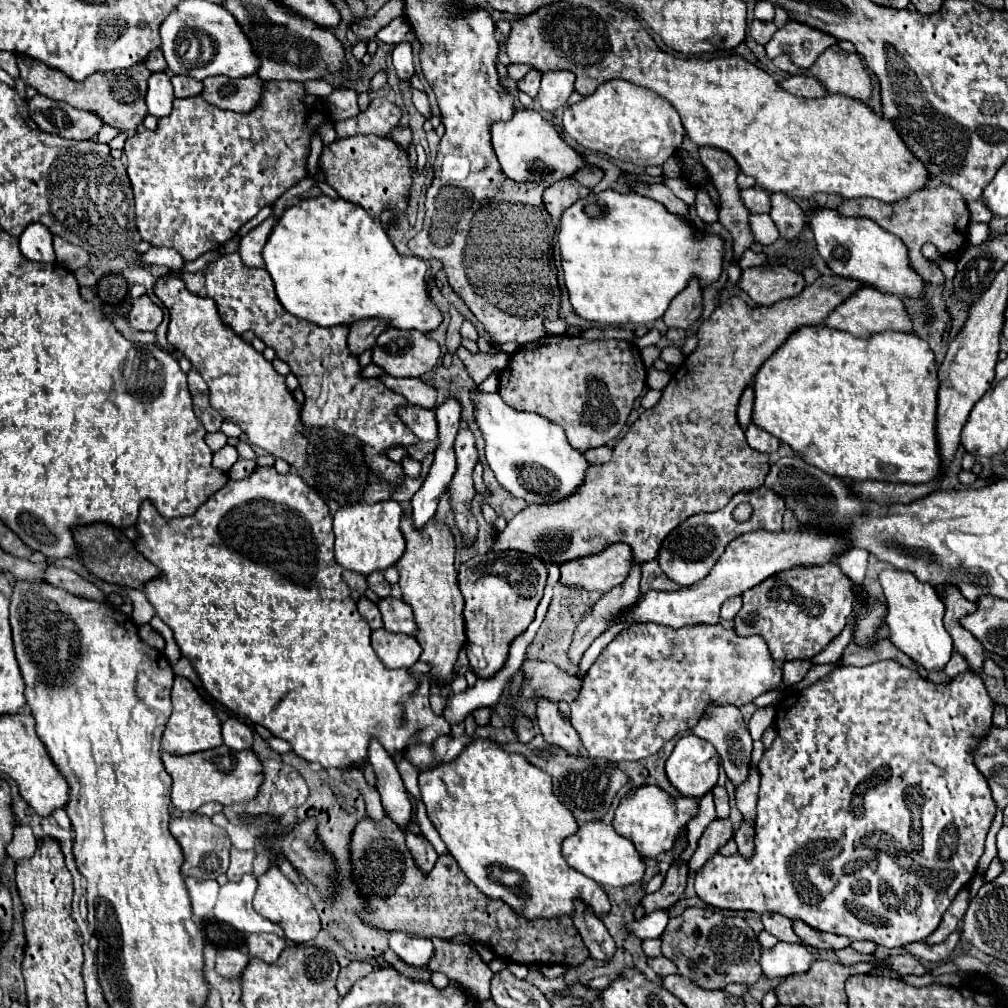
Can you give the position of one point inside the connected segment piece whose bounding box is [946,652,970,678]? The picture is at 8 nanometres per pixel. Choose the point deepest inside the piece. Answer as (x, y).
(957, 665)

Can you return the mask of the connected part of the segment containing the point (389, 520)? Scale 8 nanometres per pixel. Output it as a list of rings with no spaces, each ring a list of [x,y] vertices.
[[[384,500],[376,504],[354,504],[340,508],[334,514],[334,534],[336,534],[336,562],[346,568],[360,572],[364,576],[386,570],[392,564],[400,560],[404,554],[406,542],[400,532],[400,518],[402,518],[402,506],[394,500]]]

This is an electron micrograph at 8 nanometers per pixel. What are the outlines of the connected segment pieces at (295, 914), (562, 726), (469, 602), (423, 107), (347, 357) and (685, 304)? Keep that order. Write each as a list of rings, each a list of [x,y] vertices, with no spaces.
[[[272,866],[264,876],[258,878],[258,890],[254,896],[254,908],[258,914],[274,922],[284,930],[284,936],[296,944],[304,944],[320,932],[320,918],[318,912],[314,910],[312,902],[308,896],[300,894],[298,888],[280,872],[278,866]]]
[[[536,700],[536,724],[542,730],[542,736],[554,744],[560,746],[562,750],[566,750],[568,754],[576,756],[580,754],[582,742],[576,734],[576,730],[572,728],[568,716],[564,716],[558,710],[558,704],[552,700]]]
[[[488,552],[472,566],[472,560],[458,568],[458,584],[464,596],[464,624],[466,624],[466,656],[478,678],[494,678],[508,660],[510,644],[516,636],[526,632],[534,620],[542,590],[546,584],[548,566],[524,552]]]
[[[412,88],[412,100],[414,100],[414,106],[416,110],[424,116],[424,118],[430,118],[432,116],[432,110],[430,110],[430,102],[428,102],[428,96],[424,92],[418,92]]]
[[[238,252],[218,256],[208,264],[204,276],[206,282],[198,294],[214,298],[220,320],[238,336],[246,330],[252,330],[266,346],[276,350],[278,358],[282,358],[292,368],[306,396],[302,408],[304,426],[336,428],[356,436],[364,444],[370,470],[386,482],[400,482],[404,470],[400,464],[386,458],[386,450],[392,446],[418,442],[418,438],[396,416],[396,408],[408,402],[404,396],[388,390],[378,378],[360,378],[362,368],[358,358],[352,356],[346,346],[348,326],[320,328],[312,322],[288,314],[274,294],[274,284],[268,272],[264,268],[254,270],[244,266]]]
[[[694,278],[670,304],[664,314],[664,322],[668,328],[690,328],[696,320],[700,320],[704,312],[704,298],[700,282]]]

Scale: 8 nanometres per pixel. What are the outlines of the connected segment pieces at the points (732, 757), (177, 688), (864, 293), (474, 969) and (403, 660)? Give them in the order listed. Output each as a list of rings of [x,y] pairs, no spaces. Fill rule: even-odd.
[[[732,704],[706,708],[704,716],[700,718],[700,722],[692,728],[692,734],[696,734],[696,736],[700,736],[700,738],[704,738],[704,740],[714,744],[714,748],[718,750],[718,754],[722,758],[722,766],[726,770],[726,776],[736,786],[746,780],[748,768],[750,768],[750,754],[752,754],[752,738],[750,738],[750,732],[748,732],[738,708],[732,708]]]
[[[176,676],[174,688],[172,688],[172,714],[168,718],[164,736],[162,736],[162,748],[172,754],[194,754],[202,750],[210,750],[222,744],[222,732],[220,732],[220,720],[212,706],[198,694],[194,684],[186,678]]]
[[[862,286],[860,290],[856,290],[856,294],[848,296],[848,300],[844,300],[842,304],[838,304],[828,316],[826,316],[826,326],[836,328],[836,330],[844,330],[850,332],[858,338],[876,334],[876,332],[884,332],[884,330],[900,330],[900,332],[912,332],[912,324],[910,318],[904,310],[902,298],[894,296],[894,294],[882,294],[872,286]]]
[[[434,938],[434,946],[436,956],[428,966],[432,972],[442,972],[448,980],[460,982],[476,1000],[490,998],[490,980],[494,974],[474,946],[454,944],[444,938]]]
[[[384,628],[372,630],[372,648],[386,668],[410,668],[422,652],[414,636],[392,634]]]

